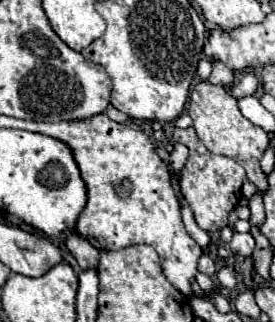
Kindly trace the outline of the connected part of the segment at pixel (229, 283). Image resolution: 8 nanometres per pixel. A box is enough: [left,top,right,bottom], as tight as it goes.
[218,269,236,289]

